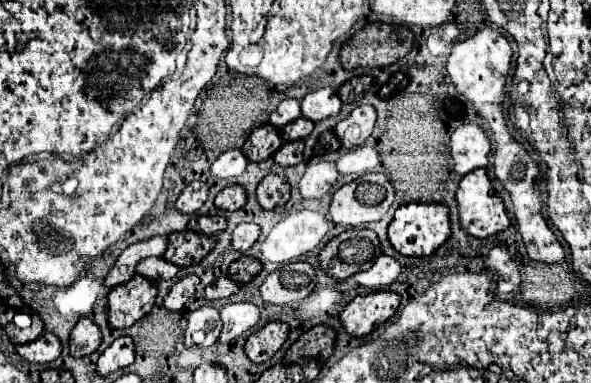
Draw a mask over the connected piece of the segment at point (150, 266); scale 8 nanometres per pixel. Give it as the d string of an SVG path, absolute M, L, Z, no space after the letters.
M145 258L137 264L137 274L153 280L153 282L161 282L161 280L171 280L175 274L179 272L179 268L163 258Z

